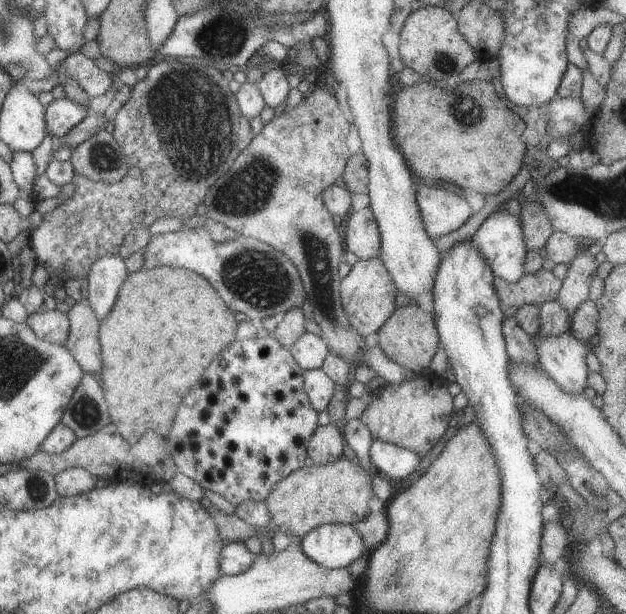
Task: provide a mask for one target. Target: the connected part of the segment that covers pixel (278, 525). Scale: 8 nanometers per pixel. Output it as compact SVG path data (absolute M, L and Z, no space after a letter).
M344 456L330 464L302 466L276 482L268 496L263 500L268 509L270 524L273 528L280 529L299 539L309 530L320 525L328 523L352 524L364 518L369 512L368 500L373 496L370 481L373 476L373 474L365 471L358 462L349 461Z

